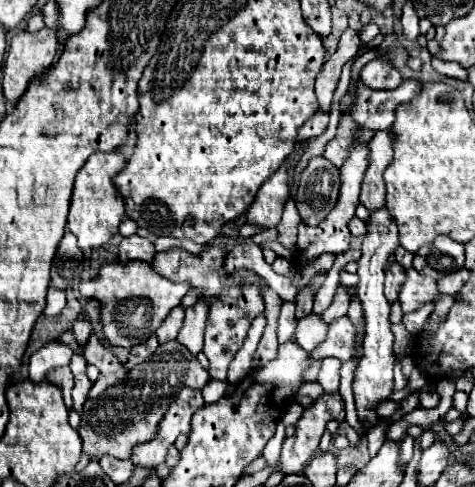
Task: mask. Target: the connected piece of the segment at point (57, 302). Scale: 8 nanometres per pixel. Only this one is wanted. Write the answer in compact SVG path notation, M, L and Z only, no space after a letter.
M50 287L46 301L48 301L48 305L44 309L44 315L46 317L56 317L66 307L66 293L64 291L56 291L54 287Z

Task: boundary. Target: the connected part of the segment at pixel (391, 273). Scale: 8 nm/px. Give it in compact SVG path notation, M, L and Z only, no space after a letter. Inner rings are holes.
M390 263L386 267L386 283L384 283L384 293L386 293L386 299L392 303L398 299L398 293L402 289L406 281L406 269L400 265L400 263Z

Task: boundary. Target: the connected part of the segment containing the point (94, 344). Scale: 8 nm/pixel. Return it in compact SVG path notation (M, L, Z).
M64 331L60 337L58 337L60 343L68 345L74 349L74 353L82 353L82 357L86 359L86 363L90 365L96 365L100 369L100 377L98 381L92 385L90 393L88 393L88 401L100 397L110 385L114 385L116 381L122 381L126 379L128 375L128 369L124 367L124 363L114 355L114 351L110 349L110 345L106 345L102 339L98 339L94 333L90 335L88 343L86 345L78 345L76 343L76 337L72 331Z

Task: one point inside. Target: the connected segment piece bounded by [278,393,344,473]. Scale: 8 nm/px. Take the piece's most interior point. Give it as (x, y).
(296, 450)

